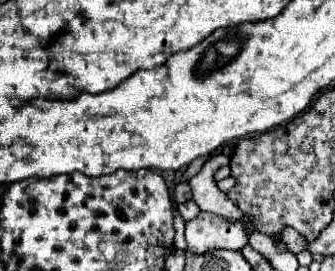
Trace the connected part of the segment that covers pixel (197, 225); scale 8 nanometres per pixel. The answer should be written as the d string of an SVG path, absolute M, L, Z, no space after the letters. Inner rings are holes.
M201 212L185 224L185 240L189 252L205 254L209 250L243 250L249 238L241 220Z

